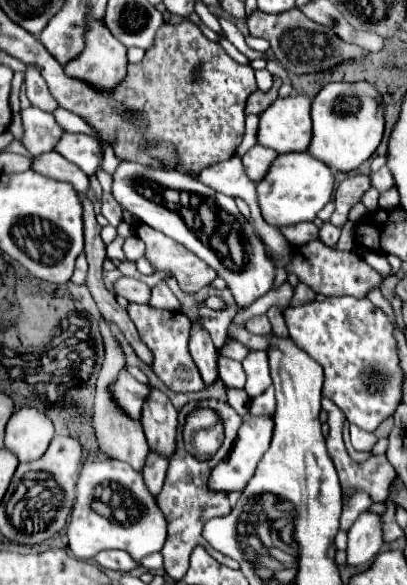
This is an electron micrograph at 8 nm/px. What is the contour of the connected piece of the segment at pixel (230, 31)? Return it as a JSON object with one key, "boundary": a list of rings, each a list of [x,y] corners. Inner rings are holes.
{"boundary":[[[219,17],[219,23],[221,23],[221,29],[225,31],[225,37],[227,37],[243,55],[247,55],[249,59],[267,59],[265,53],[259,53],[259,51],[253,51],[253,49],[247,47],[243,33],[237,29],[237,25],[235,25],[233,21],[227,21],[227,19]]]}

